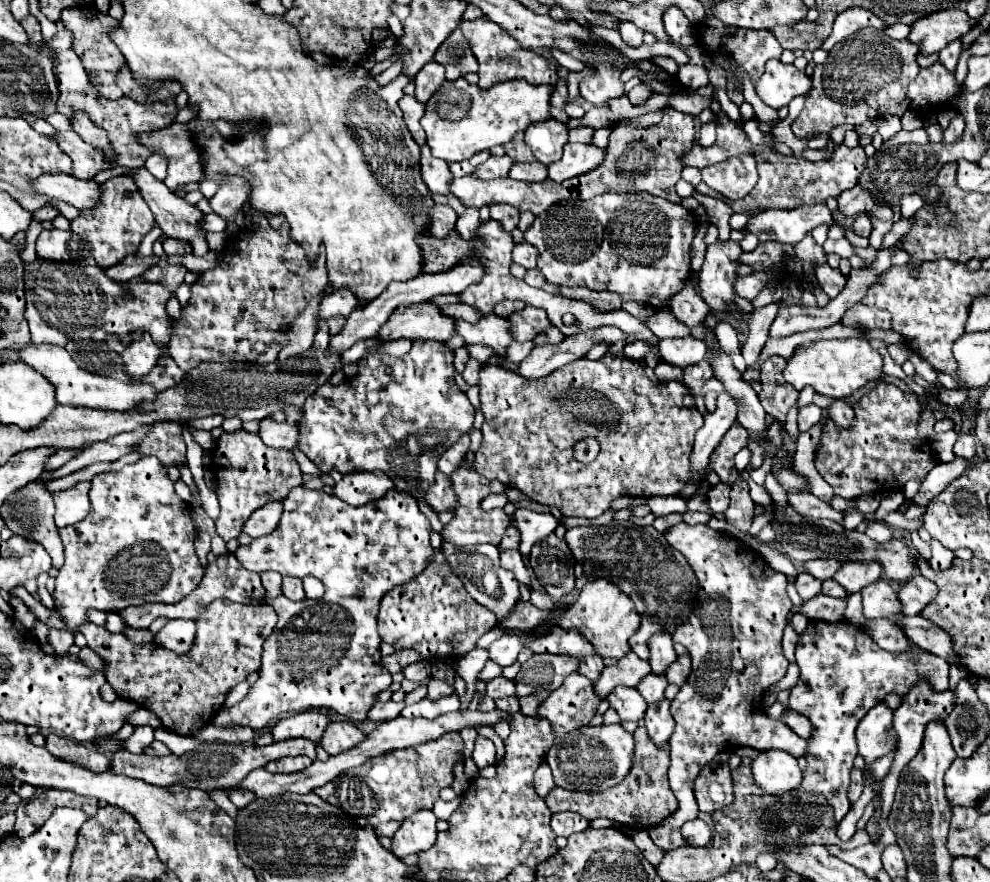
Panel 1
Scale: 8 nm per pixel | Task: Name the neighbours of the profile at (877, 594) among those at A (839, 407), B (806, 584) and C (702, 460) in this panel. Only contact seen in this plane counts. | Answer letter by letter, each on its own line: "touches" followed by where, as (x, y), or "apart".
A: apart
B: apart
C: apart

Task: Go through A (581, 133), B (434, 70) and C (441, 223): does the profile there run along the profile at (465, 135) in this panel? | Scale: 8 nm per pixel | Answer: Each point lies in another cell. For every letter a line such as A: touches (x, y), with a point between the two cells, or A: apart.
A: apart
B: touches (435, 91)
C: apart

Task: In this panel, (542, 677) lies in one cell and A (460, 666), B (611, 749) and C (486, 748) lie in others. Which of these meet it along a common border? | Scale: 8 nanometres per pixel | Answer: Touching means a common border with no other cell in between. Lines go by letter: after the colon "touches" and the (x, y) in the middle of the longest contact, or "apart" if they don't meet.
A: apart
B: apart
C: apart

